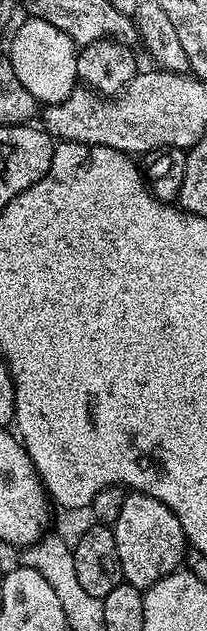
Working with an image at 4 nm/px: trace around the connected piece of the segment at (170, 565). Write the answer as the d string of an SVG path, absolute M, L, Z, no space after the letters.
M135 491L127 493L124 508L113 529L123 579L134 588L150 588L156 581L169 576L185 559L188 541L179 519L150 495Z

